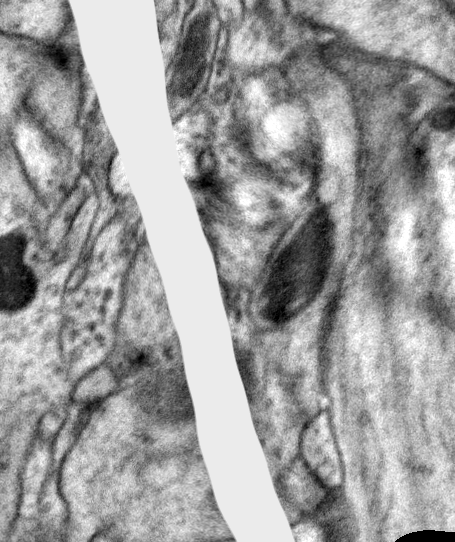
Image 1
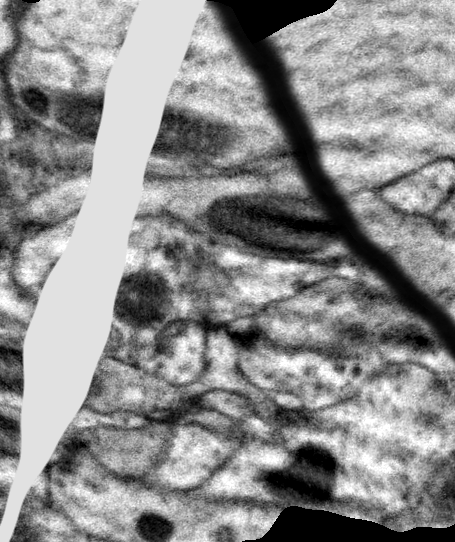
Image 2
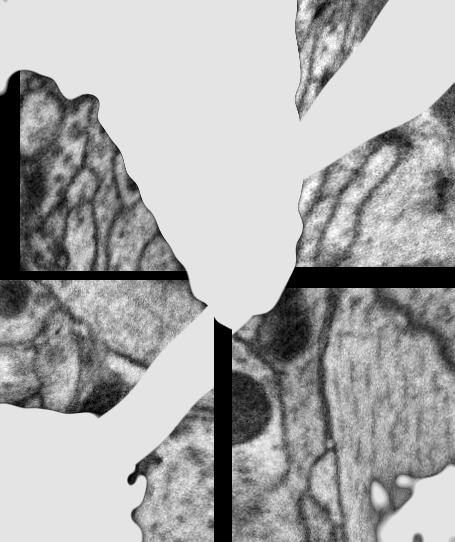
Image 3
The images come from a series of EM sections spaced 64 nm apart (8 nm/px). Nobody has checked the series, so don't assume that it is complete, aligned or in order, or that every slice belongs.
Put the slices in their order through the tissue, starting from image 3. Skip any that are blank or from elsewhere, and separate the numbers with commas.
3, 1, 2

